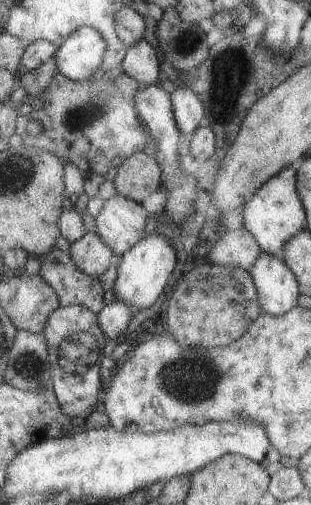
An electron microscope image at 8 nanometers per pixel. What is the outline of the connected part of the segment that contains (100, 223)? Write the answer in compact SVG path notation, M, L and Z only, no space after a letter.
M111 196L95 218L95 231L115 254L122 256L145 236L147 212L142 204Z

